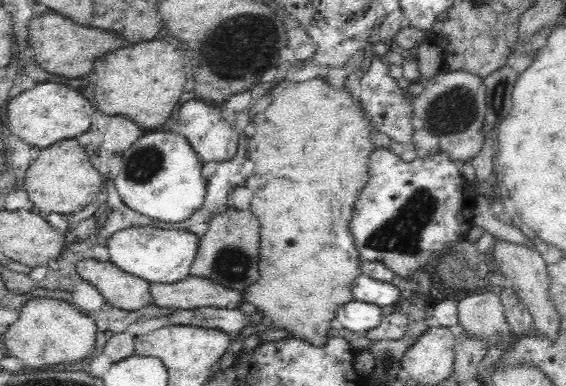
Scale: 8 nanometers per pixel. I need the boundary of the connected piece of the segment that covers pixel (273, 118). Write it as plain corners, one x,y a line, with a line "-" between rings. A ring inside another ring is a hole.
315,78
292,83
284,79
266,91
266,95
271,97
268,107
251,117
256,133
250,137
247,148
254,161
254,173
245,183
253,194
250,208
260,224
260,279
248,287
244,299
270,317
276,330
287,329
294,338
324,345
333,333
330,321
340,305
353,300
352,283
362,274
350,224
360,191
369,180
369,155
376,149
370,134
376,129
364,112
358,92
343,87
342,81
327,83
-
326,107
338,113
300,115
300,111
326,111

